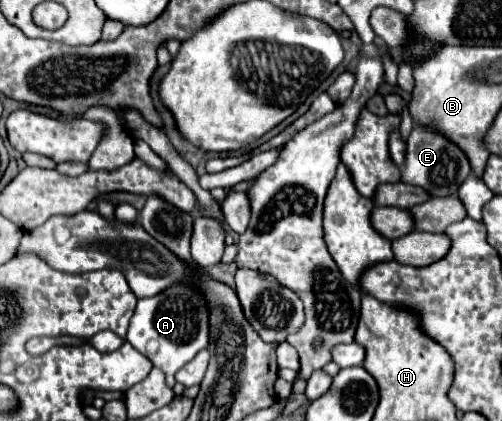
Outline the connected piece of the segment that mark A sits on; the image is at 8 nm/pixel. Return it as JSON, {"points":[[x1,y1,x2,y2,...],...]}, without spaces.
{"points":[[180,281,164,293,148,299,138,299,138,307,130,321,126,337,140,353,166,373,166,383,174,387,175,375,198,351,208,345,208,305,200,289,190,281]]}

